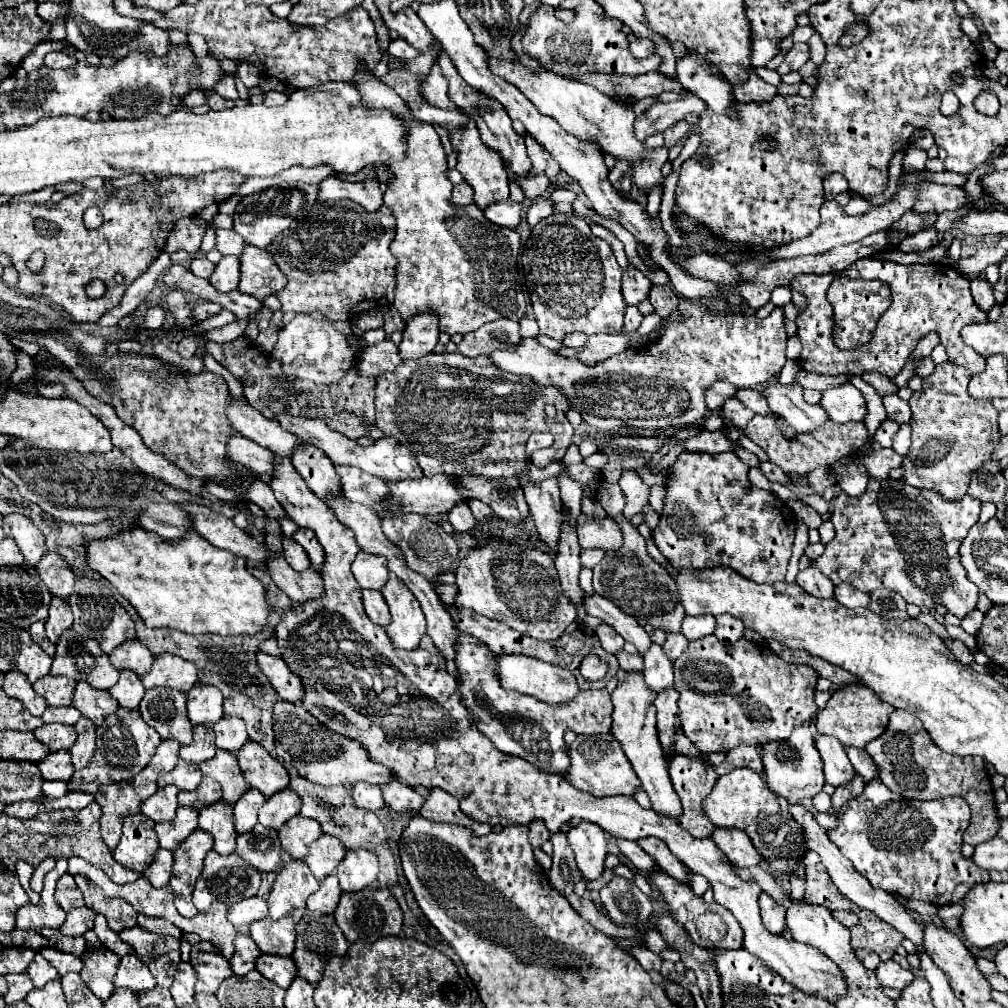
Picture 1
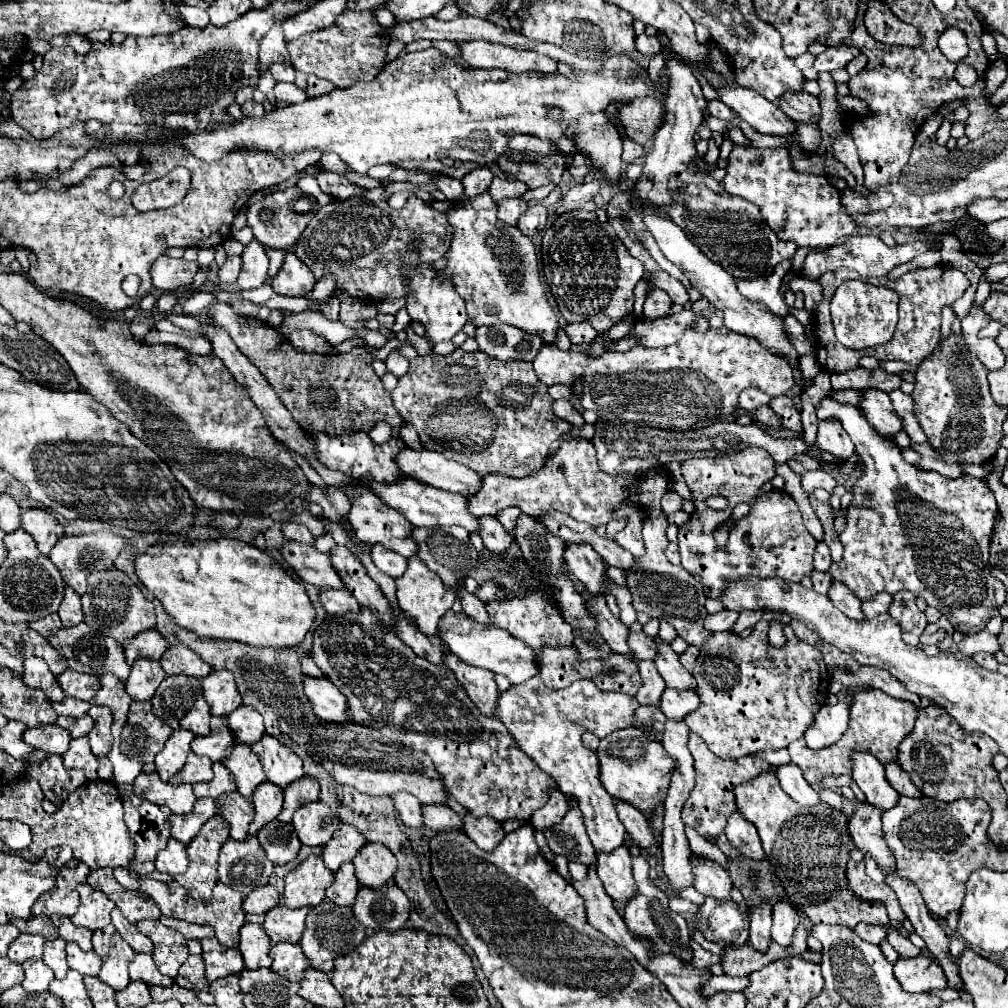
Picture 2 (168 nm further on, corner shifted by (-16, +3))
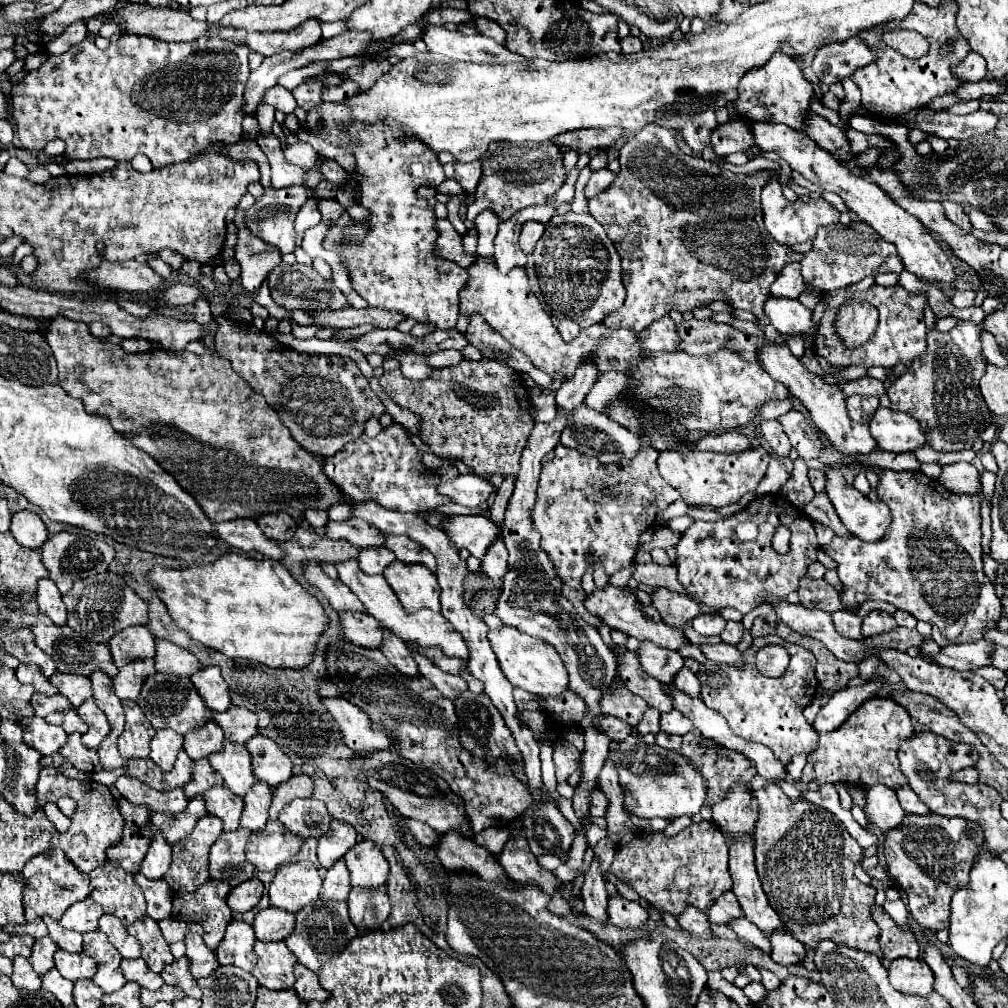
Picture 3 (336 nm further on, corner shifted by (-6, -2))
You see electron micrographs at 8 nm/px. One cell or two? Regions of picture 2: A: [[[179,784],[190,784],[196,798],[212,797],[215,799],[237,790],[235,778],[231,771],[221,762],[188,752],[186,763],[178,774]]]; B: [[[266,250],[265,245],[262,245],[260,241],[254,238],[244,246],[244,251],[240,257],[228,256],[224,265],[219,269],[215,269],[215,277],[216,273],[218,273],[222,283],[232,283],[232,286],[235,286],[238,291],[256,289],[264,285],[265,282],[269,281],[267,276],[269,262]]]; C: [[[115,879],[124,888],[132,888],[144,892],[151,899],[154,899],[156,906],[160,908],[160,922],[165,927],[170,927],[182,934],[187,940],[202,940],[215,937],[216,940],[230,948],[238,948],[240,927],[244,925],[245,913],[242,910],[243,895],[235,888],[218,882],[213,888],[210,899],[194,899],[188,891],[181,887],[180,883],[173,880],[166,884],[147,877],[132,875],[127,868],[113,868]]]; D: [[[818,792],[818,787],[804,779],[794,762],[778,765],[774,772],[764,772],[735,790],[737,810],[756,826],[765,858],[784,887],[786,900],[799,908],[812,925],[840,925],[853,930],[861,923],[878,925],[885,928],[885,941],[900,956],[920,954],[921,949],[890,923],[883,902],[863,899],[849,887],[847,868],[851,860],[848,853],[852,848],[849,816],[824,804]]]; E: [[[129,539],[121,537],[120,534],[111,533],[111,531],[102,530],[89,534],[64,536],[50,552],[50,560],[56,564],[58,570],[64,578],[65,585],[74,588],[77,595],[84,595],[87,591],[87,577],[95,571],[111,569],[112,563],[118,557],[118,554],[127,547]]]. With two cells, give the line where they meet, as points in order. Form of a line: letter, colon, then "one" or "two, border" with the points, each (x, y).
A: two, border (213, 762), (211, 765), (212, 777), (209, 780), (195, 782), (192, 785)
B: two, border (241, 256), (241, 268), (236, 277), (235, 285)
C: two, border (161, 915), (172, 916), (187, 922), (207, 924), (212, 928), (215, 936)
D: two, border (774, 772), (779, 786), (796, 802), (803, 805), (819, 805), (823, 803)
E: one

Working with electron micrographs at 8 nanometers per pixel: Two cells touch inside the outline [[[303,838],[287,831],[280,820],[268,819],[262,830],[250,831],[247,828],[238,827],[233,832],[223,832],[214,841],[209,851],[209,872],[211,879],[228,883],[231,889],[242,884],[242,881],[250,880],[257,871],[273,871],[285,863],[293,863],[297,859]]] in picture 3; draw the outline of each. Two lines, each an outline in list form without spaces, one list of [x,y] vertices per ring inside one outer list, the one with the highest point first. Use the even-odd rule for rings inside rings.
[[[268,819],[267,824],[262,830],[251,831],[250,839],[245,846],[246,860],[253,864],[257,871],[273,871],[285,863],[293,863],[297,859],[303,838],[287,831],[280,820]]]
[[[241,827],[233,832],[220,834],[209,851],[211,879],[228,883],[233,889],[255,875],[257,869],[246,860],[245,854],[245,846],[250,836],[250,829]]]

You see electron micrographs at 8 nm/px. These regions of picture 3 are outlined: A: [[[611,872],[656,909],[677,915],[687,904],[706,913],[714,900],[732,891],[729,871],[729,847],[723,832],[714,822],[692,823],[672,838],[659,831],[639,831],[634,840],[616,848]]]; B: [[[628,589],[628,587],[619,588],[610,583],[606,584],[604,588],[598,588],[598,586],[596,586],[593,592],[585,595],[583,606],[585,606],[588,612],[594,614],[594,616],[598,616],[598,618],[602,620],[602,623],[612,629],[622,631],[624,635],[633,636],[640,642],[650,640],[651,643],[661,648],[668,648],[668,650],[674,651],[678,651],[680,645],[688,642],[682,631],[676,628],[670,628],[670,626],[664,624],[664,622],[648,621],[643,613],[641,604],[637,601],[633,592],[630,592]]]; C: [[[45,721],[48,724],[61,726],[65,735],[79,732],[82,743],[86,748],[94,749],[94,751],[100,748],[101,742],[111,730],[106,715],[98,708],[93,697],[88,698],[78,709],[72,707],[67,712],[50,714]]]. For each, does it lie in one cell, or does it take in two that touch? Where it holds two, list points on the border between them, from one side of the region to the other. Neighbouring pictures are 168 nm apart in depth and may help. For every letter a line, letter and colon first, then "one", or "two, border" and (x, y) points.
A: one
B: one
C: two, border (77, 709), (77, 715), (86, 725), (86, 731), (81, 735)

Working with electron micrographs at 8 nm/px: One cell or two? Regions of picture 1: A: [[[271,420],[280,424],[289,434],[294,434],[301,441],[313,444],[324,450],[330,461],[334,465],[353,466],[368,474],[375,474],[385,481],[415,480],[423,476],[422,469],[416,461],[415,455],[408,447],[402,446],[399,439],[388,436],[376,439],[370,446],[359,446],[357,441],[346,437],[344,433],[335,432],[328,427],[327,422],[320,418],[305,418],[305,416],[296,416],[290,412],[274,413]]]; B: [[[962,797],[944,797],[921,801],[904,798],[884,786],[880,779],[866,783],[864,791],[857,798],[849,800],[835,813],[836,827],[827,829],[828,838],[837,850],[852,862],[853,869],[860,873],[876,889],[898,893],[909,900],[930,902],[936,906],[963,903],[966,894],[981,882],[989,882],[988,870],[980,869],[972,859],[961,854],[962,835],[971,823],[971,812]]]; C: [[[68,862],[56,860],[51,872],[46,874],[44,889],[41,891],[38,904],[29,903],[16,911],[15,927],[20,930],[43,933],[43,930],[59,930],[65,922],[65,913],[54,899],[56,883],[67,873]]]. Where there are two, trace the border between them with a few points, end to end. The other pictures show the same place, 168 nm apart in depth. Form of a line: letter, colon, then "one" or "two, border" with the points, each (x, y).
A: one
B: one
C: one

